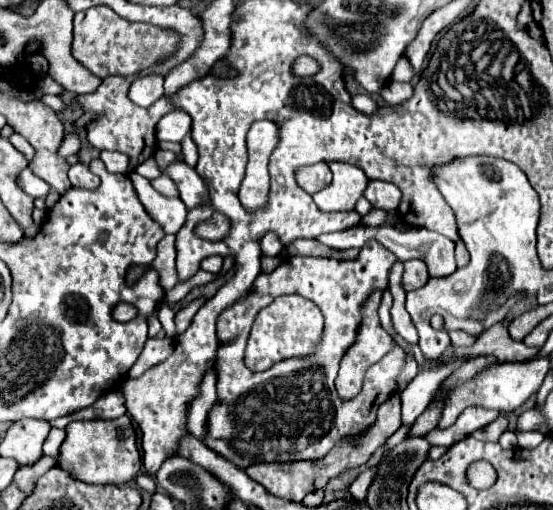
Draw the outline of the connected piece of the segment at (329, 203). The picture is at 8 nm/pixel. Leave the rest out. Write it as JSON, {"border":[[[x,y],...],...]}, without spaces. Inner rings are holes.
{"border":[[[334,161],[328,163],[334,179],[332,185],[322,189],[314,195],[318,209],[330,212],[339,210],[353,210],[357,199],[363,197],[363,191],[368,183],[364,171],[344,171],[344,163]]]}

